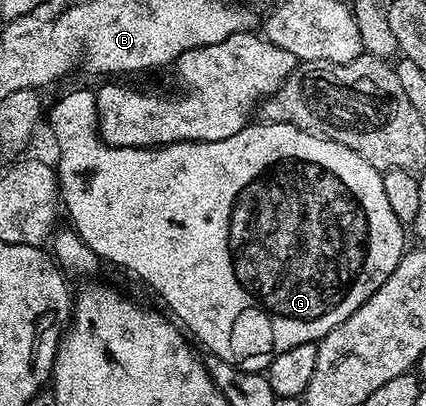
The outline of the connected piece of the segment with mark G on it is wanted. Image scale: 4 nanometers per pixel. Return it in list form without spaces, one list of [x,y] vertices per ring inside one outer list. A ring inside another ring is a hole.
[[[84,88],[66,93],[49,112],[47,109],[46,120],[47,116],[56,131],[56,144],[60,147],[59,199],[63,211],[68,211],[72,219],[71,227],[80,235],[82,242],[86,242],[86,246],[90,246],[90,250],[94,250],[101,261],[108,263],[109,260],[133,272],[138,279],[145,280],[164,299],[163,307],[189,333],[192,331],[209,348],[207,351],[211,355],[230,362],[243,372],[263,373],[270,362],[282,354],[282,350],[323,340],[326,334],[330,334],[330,330],[334,330],[334,326],[346,322],[346,318],[350,318],[350,314],[354,314],[358,306],[362,306],[362,302],[366,302],[366,298],[370,298],[370,294],[374,294],[374,290],[378,290],[378,286],[390,278],[406,251],[406,228],[390,208],[383,186],[383,175],[377,168],[370,166],[362,154],[324,136],[315,136],[289,124],[252,122],[248,127],[238,130],[238,134],[218,142],[189,140],[166,144],[162,148],[111,148],[101,140],[96,125],[95,91],[87,92]]]

